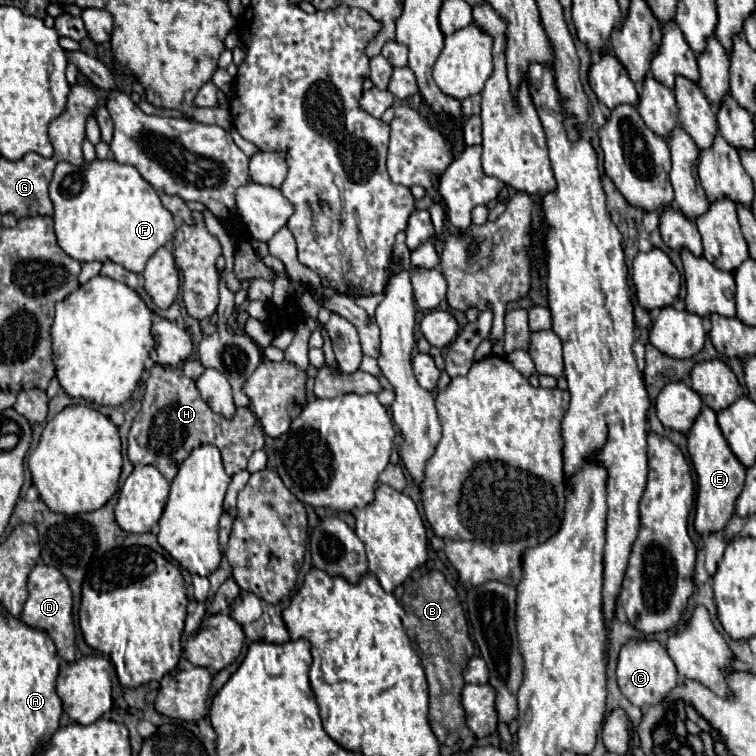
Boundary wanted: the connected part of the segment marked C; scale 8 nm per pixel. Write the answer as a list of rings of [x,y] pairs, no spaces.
[[[630,638],[620,648],[618,656],[618,668],[616,668],[616,680],[620,686],[620,692],[638,708],[644,704],[658,704],[662,698],[680,682],[680,676],[676,672],[676,666],[672,658],[668,656],[666,648],[658,640],[636,640]]]

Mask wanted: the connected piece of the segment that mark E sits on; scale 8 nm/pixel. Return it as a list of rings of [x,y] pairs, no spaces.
[[[708,406],[702,408],[700,416],[696,418],[696,422],[688,434],[688,452],[692,458],[694,470],[698,474],[698,498],[696,498],[694,528],[698,534],[720,532],[720,530],[724,530],[728,520],[734,516],[734,504],[742,492],[746,468],[732,454],[728,442],[722,436],[722,430],[716,422],[716,412],[712,412]]]

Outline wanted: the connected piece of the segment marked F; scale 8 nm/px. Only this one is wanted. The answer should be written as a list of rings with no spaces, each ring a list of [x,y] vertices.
[[[94,160],[82,166],[60,162],[50,182],[54,228],[60,248],[78,262],[116,262],[140,274],[152,254],[176,232],[174,216],[162,206],[158,192],[134,166],[116,160]]]

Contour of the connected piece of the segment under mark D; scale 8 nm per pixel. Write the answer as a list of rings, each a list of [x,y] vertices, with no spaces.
[[[38,564],[32,568],[32,572],[28,576],[28,592],[30,594],[28,594],[28,600],[24,604],[20,618],[32,628],[46,630],[50,634],[50,638],[54,640],[60,658],[66,662],[74,662],[76,634],[74,634],[74,620],[72,620],[72,590],[70,590],[64,574],[58,568]]]

